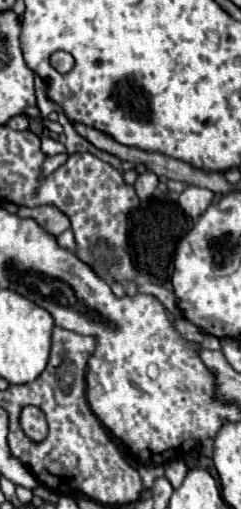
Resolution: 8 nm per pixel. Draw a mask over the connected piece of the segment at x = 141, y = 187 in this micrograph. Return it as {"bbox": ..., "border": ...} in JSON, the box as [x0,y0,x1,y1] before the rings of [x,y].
{"bbox":[134,170,158,200],"border":[[[150,170],[144,172],[144,174],[140,174],[138,180],[134,182],[134,190],[136,190],[136,194],[138,194],[140,200],[150,198],[152,192],[156,190],[156,186],[158,186],[158,176],[154,172],[150,172]]]}

